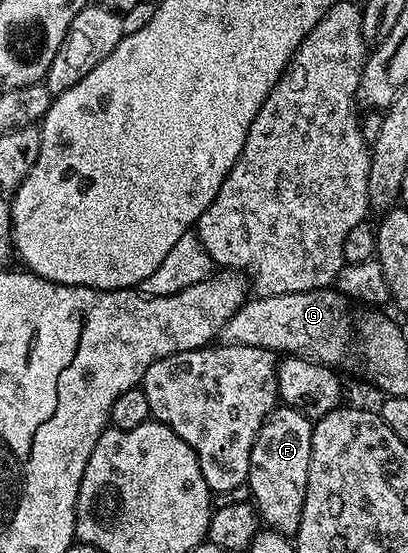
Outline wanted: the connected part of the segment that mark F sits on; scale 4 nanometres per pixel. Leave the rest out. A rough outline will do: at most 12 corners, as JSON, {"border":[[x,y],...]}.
{"border":[[266,417],[246,490],[267,529],[295,536],[306,504],[313,419]]}

